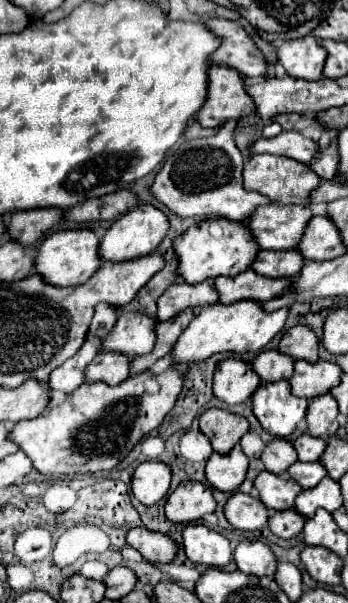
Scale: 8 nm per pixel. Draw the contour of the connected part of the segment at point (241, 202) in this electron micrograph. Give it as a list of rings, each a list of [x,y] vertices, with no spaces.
[[[228,121],[214,137],[206,137],[206,139],[194,139],[194,141],[180,141],[176,143],[166,157],[164,167],[158,171],[154,185],[150,187],[150,191],[174,213],[182,215],[182,217],[226,217],[230,221],[246,221],[252,215],[252,209],[258,209],[260,205],[270,205],[272,201],[264,195],[260,195],[258,191],[248,191],[244,187],[242,181],[242,173],[240,173],[240,163],[242,163],[242,153],[236,147],[234,139],[232,139],[232,131],[236,129],[234,121]]]

